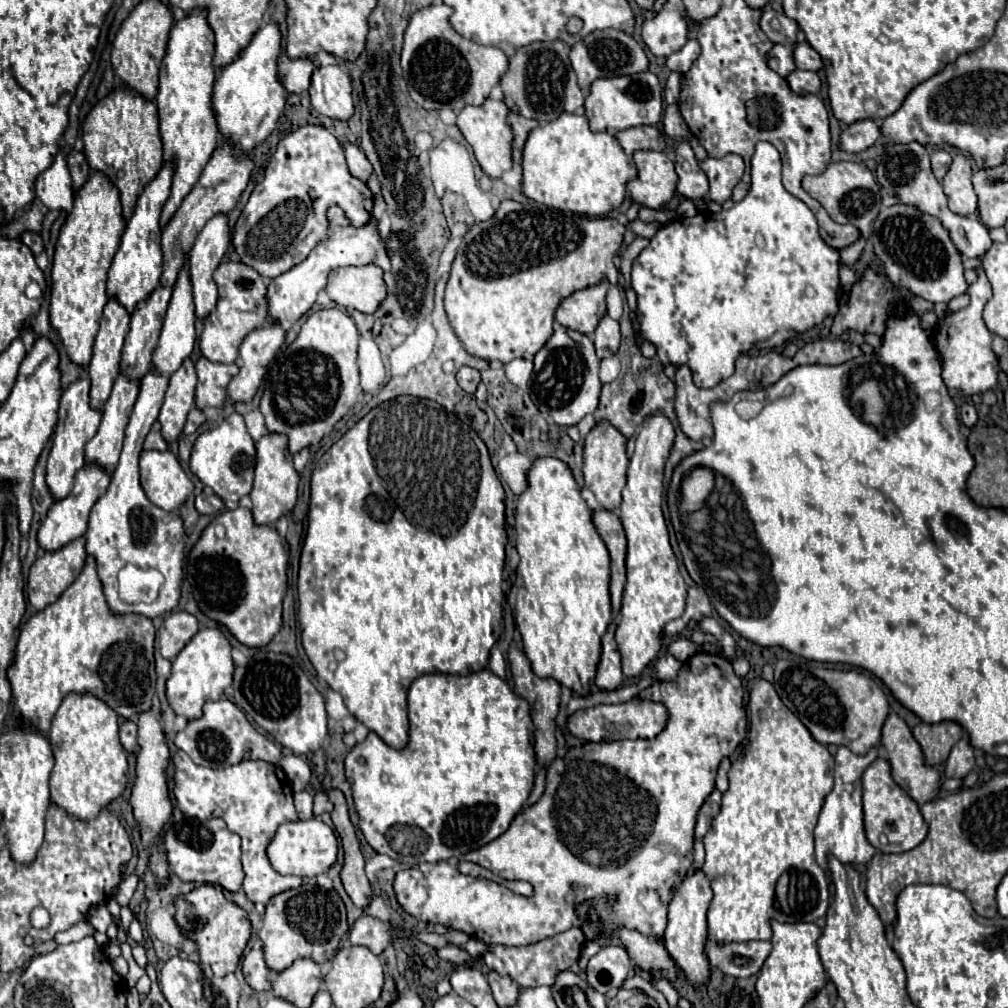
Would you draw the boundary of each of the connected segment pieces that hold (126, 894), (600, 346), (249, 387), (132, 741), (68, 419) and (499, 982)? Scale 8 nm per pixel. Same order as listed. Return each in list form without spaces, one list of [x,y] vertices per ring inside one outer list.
[[[128,875],[128,877],[120,883],[120,887],[116,889],[116,895],[114,895],[114,899],[118,901],[120,907],[128,907],[130,899],[132,899],[132,895],[134,895],[136,885],[138,885],[138,877],[136,877],[136,875]]]
[[[608,315],[602,317],[600,325],[594,331],[594,347],[596,347],[596,355],[600,359],[610,357],[618,351],[618,347],[620,347],[620,325],[618,325],[618,321],[610,319]]]
[[[268,321],[264,327],[248,333],[240,345],[240,373],[228,385],[228,397],[234,401],[250,401],[266,373],[268,363],[276,357],[286,341],[286,329]]]
[[[124,721],[122,727],[120,727],[120,743],[122,743],[126,753],[138,753],[136,735],[138,735],[136,723],[134,721]]]
[[[80,379],[80,381],[72,383],[62,393],[62,399],[60,399],[58,423],[56,423],[52,449],[48,455],[48,471],[46,471],[46,485],[48,485],[54,501],[60,501],[70,495],[72,485],[74,485],[74,475],[84,465],[84,445],[88,443],[88,439],[92,439],[92,435],[96,435],[96,427],[100,425],[100,419],[102,419],[102,413],[94,411],[88,405],[88,401],[90,401],[88,391],[90,391],[90,381]]]
[[[496,971],[488,973],[488,983],[492,987],[492,993],[494,993],[494,999],[496,999],[498,1007],[510,1007],[512,1003],[516,1003],[518,993],[520,993],[518,983],[514,983],[508,977],[498,975]]]

